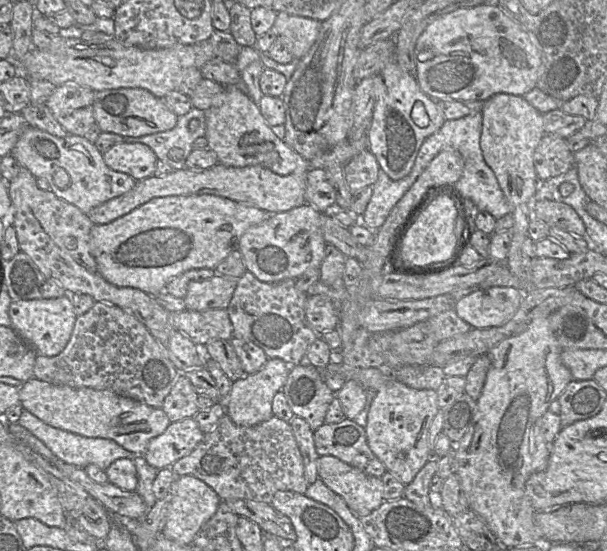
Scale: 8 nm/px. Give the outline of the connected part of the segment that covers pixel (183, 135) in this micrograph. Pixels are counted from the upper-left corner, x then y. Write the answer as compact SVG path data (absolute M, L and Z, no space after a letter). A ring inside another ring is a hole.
M192 109L178 117L177 124L171 130L141 137L129 137L125 143L142 143L149 146L156 154L159 162L166 163L173 169L186 168L185 161L194 149L194 141L206 134L205 111ZM192 119L197 120L195 130L189 129Z

